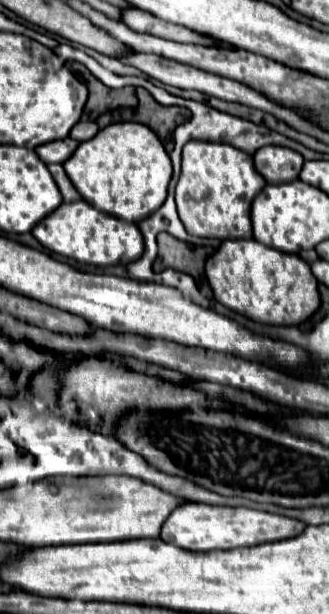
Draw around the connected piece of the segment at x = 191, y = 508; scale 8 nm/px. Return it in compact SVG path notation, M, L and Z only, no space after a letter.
M182 503L164 521L160 539L188 551L214 551L214 549L236 549L252 547L268 541L282 541L304 531L304 523L272 515L264 511L254 511L246 507L216 507L206 503Z

